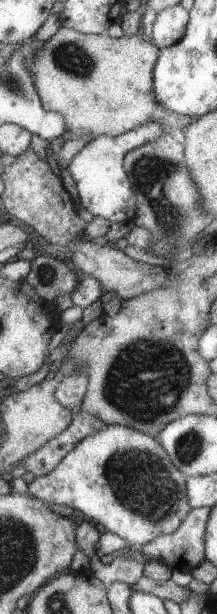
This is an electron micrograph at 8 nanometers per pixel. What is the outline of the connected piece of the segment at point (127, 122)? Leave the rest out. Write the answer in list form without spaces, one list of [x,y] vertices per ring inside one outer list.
[[[60,26],[37,51],[35,60],[30,63],[30,73],[44,107],[61,113],[67,121],[67,131],[78,138],[84,134],[118,137],[146,122],[158,122],[168,134],[176,123],[192,123],[195,118],[182,117],[156,101],[154,67],[158,63],[159,51],[159,46],[141,34],[113,38],[107,34],[83,34],[72,27]]]

